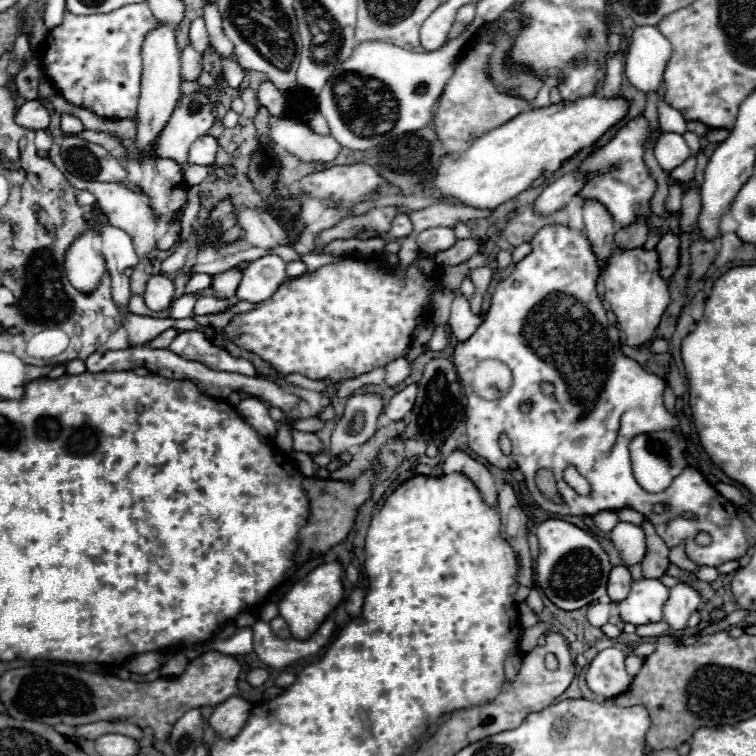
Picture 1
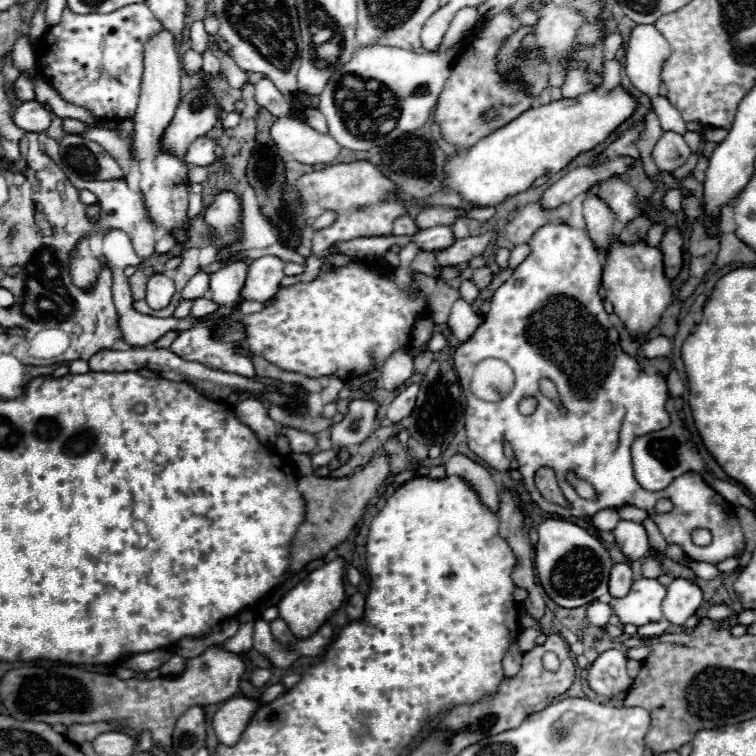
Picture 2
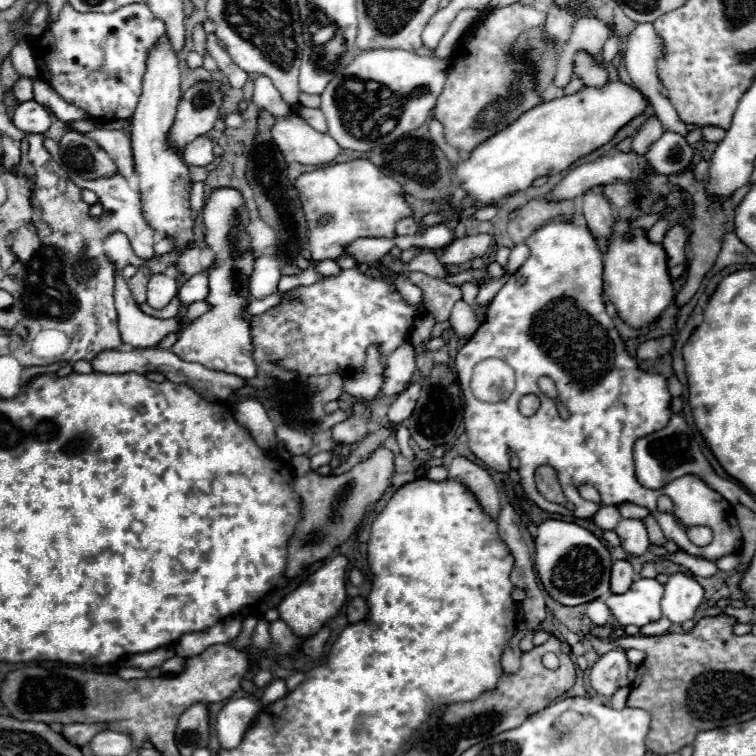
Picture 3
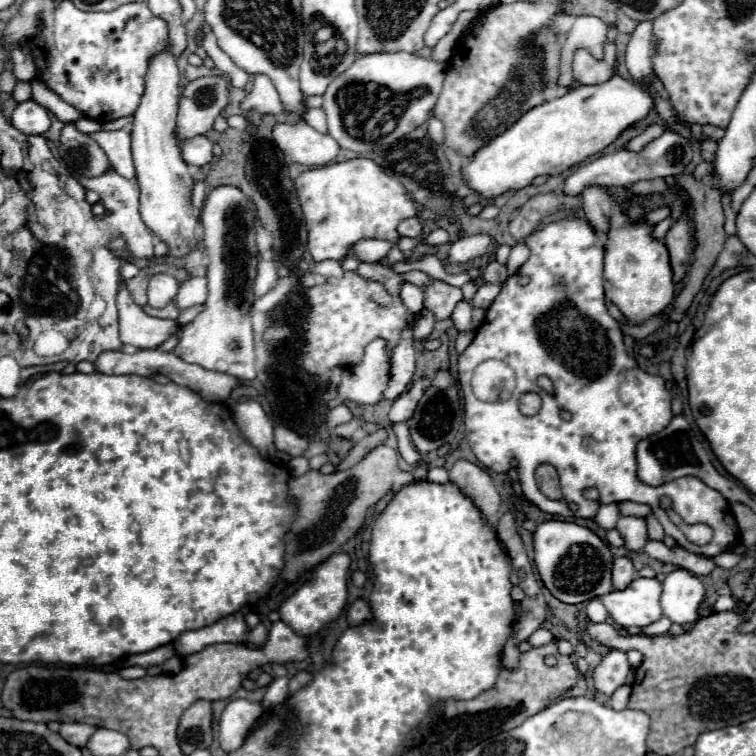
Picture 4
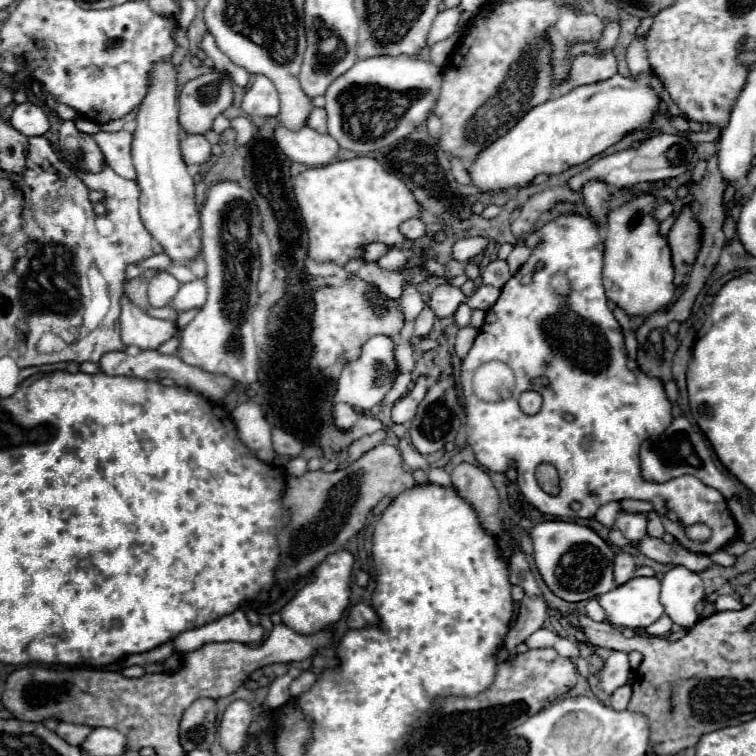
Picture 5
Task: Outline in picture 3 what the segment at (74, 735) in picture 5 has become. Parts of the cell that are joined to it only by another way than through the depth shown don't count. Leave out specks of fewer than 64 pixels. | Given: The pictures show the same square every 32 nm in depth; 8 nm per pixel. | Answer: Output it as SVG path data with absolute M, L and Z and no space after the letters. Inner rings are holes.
M64 724L62 726L62 734L64 738L68 738L68 742L72 742L74 746L84 746L92 740L92 736L100 730L104 730L106 726L102 724Z

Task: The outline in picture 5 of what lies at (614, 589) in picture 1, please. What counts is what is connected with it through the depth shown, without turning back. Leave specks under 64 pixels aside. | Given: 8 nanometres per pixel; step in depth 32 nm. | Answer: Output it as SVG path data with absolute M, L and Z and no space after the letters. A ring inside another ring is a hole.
M628 552L616 554L616 560L614 560L614 578L616 578L616 584L628 582L632 578L634 568L636 568L636 564L634 564L632 554L628 554Z

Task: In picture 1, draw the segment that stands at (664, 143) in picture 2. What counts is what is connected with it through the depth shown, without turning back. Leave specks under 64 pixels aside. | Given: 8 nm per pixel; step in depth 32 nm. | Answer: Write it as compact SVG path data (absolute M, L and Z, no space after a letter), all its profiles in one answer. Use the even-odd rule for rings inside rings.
M662 132L662 136L656 142L654 156L656 156L660 168L670 174L674 168L678 168L690 156L690 148L680 134Z

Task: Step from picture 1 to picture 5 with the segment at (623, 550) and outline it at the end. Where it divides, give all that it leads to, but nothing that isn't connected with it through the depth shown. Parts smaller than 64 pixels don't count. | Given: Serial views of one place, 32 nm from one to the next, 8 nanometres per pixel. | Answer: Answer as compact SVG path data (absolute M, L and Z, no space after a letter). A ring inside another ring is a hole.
M618 512L616 518L616 528L632 542L638 542L644 534L646 534L646 524L648 524L648 516L646 514L632 514L632 512Z

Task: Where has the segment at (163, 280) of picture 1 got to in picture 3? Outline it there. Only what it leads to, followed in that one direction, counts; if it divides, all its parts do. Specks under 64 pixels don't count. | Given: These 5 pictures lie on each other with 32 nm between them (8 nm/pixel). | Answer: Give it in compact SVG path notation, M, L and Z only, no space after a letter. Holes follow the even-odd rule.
M154 274L148 282L148 304L152 308L164 308L178 294L178 282L168 274Z

